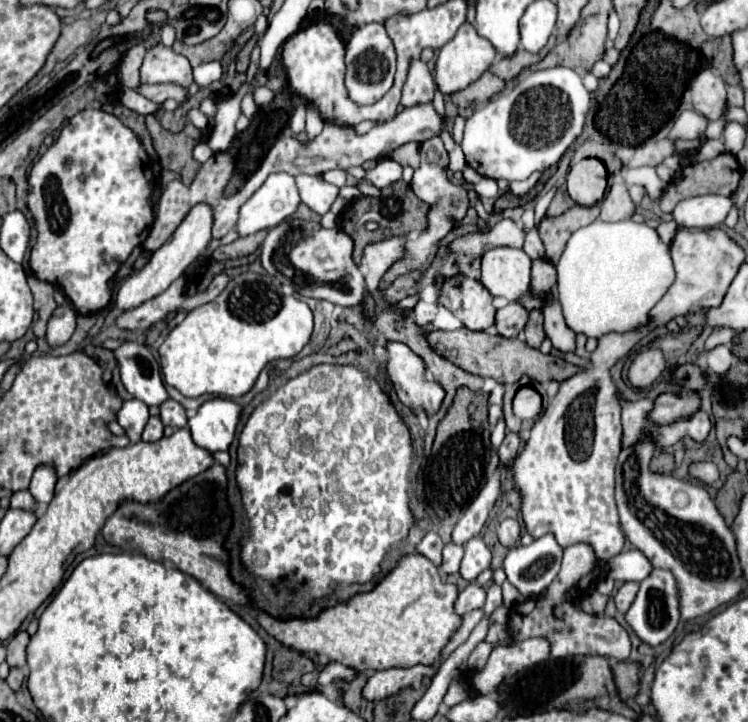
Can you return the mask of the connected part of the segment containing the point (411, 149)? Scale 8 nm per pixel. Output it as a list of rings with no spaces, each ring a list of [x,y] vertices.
[[[406,144],[406,146],[404,146],[404,152],[400,152],[400,150],[398,150],[398,154],[396,154],[396,152],[392,152],[392,154],[390,154],[390,158],[392,158],[392,160],[398,160],[402,166],[410,164],[412,168],[416,168],[416,166],[420,164],[418,148],[420,148],[420,144]]]

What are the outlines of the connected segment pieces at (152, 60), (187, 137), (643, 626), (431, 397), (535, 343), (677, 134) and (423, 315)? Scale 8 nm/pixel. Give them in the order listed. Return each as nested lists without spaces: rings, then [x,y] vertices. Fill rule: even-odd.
[[[156,44],[150,48],[144,56],[144,62],[140,66],[140,76],[144,84],[160,84],[160,82],[178,82],[180,72],[190,72],[190,84],[192,84],[192,68],[190,62],[172,52],[172,48],[166,48],[162,44]]]
[[[154,114],[146,116],[146,128],[154,140],[154,148],[160,156],[162,170],[178,172],[182,176],[182,182],[188,186],[200,170],[200,164],[192,158],[192,148],[200,140],[206,140],[206,134],[200,132],[190,122],[186,124],[184,132],[172,134],[162,128],[162,124],[156,120]]]
[[[654,568],[644,582],[640,582],[640,590],[636,594],[636,600],[632,602],[630,610],[626,612],[626,622],[632,626],[632,630],[638,634],[638,638],[650,646],[658,646],[664,640],[668,640],[678,622],[680,622],[680,598],[676,590],[676,580],[670,570],[658,570]]]
[[[402,342],[386,344],[386,372],[402,404],[420,406],[428,416],[434,414],[444,398],[444,390],[436,382],[424,380],[424,362]]]
[[[530,312],[530,320],[526,324],[526,342],[528,346],[532,348],[540,348],[540,344],[544,342],[546,334],[544,334],[544,328],[542,328],[542,312]]]
[[[688,110],[688,112],[682,112],[682,116],[676,120],[676,124],[670,132],[670,138],[686,138],[686,140],[700,138],[700,136],[704,136],[706,126],[708,126],[708,120],[702,114]]]
[[[418,300],[418,304],[412,310],[412,318],[416,322],[416,326],[426,326],[434,320],[436,316],[436,304],[426,304],[422,300]]]

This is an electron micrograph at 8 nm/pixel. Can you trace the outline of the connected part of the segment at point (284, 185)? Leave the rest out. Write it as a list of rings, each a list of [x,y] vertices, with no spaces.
[[[286,172],[270,174],[268,180],[240,208],[236,232],[248,236],[258,230],[270,230],[296,212],[300,196],[294,178]]]

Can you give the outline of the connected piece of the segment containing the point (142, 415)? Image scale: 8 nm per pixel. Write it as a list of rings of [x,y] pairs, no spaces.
[[[136,398],[124,402],[124,406],[118,412],[118,422],[126,430],[126,436],[130,438],[132,444],[140,442],[142,430],[148,422],[148,406]]]

